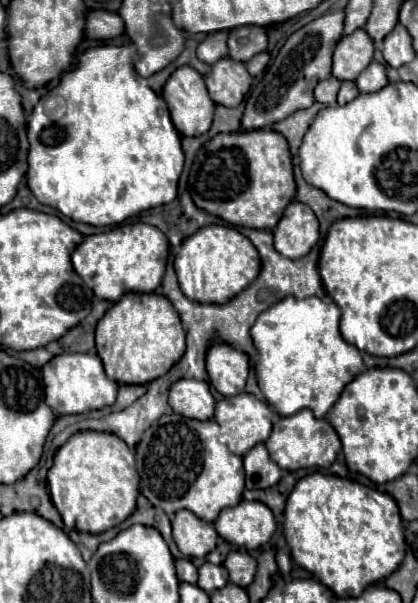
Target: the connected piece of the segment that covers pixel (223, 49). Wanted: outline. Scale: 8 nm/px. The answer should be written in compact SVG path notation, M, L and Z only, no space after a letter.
M209 33L197 47L197 57L209 65L227 55L227 33Z

